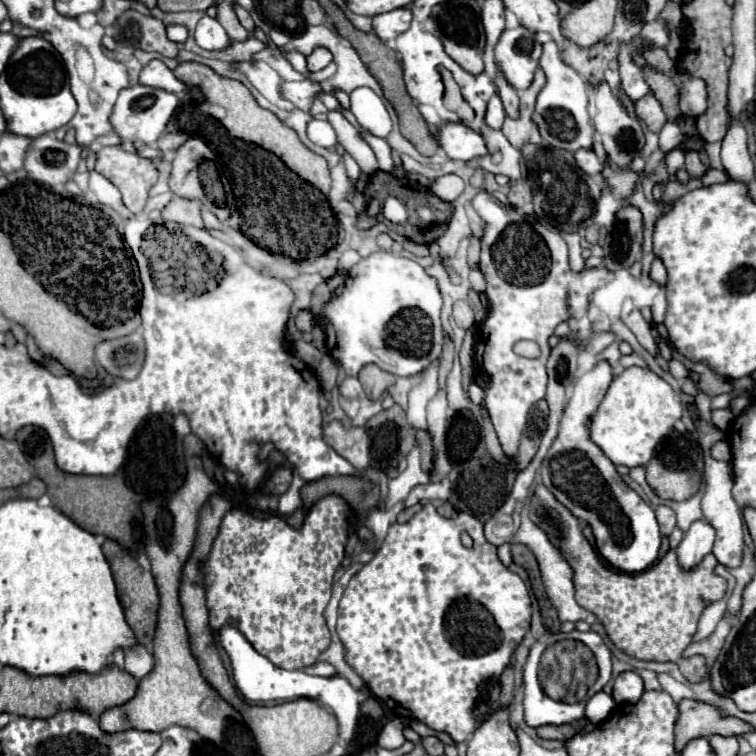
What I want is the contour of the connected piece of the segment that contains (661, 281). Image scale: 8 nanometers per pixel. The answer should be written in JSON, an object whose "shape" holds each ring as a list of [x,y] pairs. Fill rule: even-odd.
{"shape":[[[659,258],[653,260],[653,264],[651,264],[651,272],[649,272],[649,278],[651,278],[653,282],[657,282],[659,286],[665,286],[665,284],[667,284],[667,272],[665,272],[665,266],[661,264]]]}

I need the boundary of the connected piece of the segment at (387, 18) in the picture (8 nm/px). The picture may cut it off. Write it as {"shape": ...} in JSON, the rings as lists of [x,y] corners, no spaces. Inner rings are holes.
{"shape":[[[397,8],[385,14],[379,14],[373,18],[373,30],[381,40],[389,40],[399,36],[401,32],[405,32],[411,26],[411,10],[409,8]]]}

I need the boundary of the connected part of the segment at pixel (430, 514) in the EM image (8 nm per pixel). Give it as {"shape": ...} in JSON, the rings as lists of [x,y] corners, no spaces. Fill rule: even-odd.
{"shape":[[[425,504],[409,522],[391,524],[391,528],[389,528],[385,540],[381,542],[381,548],[373,556],[373,560],[367,562],[359,570],[359,574],[355,574],[351,578],[351,582],[341,598],[341,604],[339,604],[337,632],[347,648],[347,662],[361,674],[361,678],[369,684],[373,694],[379,696],[395,714],[421,720],[437,732],[447,732],[455,742],[463,742],[463,740],[469,740],[469,736],[473,734],[473,730],[477,726],[477,720],[487,710],[487,708],[475,708],[475,700],[479,698],[477,688],[483,684],[489,684],[493,678],[501,676],[501,672],[505,670],[505,666],[511,660],[511,654],[515,652],[515,648],[519,646],[523,636],[527,634],[529,622],[531,622],[531,598],[529,598],[527,586],[519,574],[511,572],[507,566],[501,564],[501,560],[497,558],[497,548],[493,544],[489,544],[483,536],[483,524],[477,518],[469,516],[467,512],[459,512],[453,518],[443,518],[437,514],[437,510],[431,504]],[[461,532],[469,532],[469,536],[473,538],[471,548],[465,548],[461,544],[461,538],[459,538]]]}

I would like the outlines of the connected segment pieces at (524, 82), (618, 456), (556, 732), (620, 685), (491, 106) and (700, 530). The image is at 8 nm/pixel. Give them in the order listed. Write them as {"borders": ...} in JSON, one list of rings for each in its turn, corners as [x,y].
{"borders":[[[[525,26],[503,30],[495,46],[497,68],[517,90],[525,90],[531,84],[533,74],[539,66],[539,56],[541,44],[537,42],[535,32],[531,32]]],[[[631,366],[613,378],[597,414],[591,418],[591,440],[615,466],[647,466],[653,450],[673,430],[681,414],[681,400],[661,376],[649,368]]],[[[565,724],[565,726],[539,726],[537,734],[541,738],[555,738],[555,740],[563,740],[565,742],[565,740],[569,740],[575,734],[575,730],[573,730],[571,724]]],[[[623,672],[617,676],[613,686],[613,700],[617,704],[621,702],[637,702],[643,694],[643,680],[635,672]]],[[[495,94],[489,104],[487,104],[487,112],[485,112],[485,124],[493,130],[499,130],[501,124],[503,124],[503,118],[505,118],[505,110],[503,110],[503,104],[501,104],[501,98]]],[[[697,520],[691,524],[691,528],[685,532],[685,538],[677,546],[677,556],[681,568],[689,570],[697,566],[713,548],[715,542],[715,530],[705,520]]]]}

